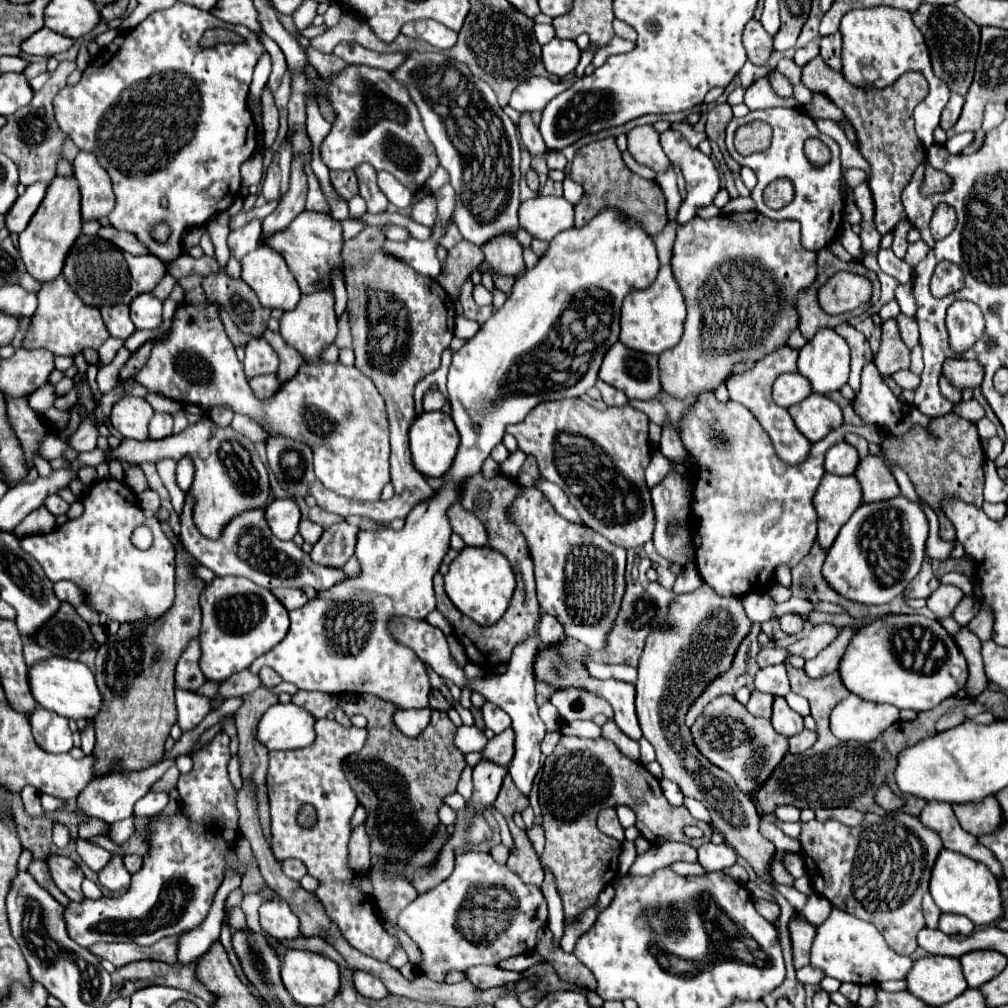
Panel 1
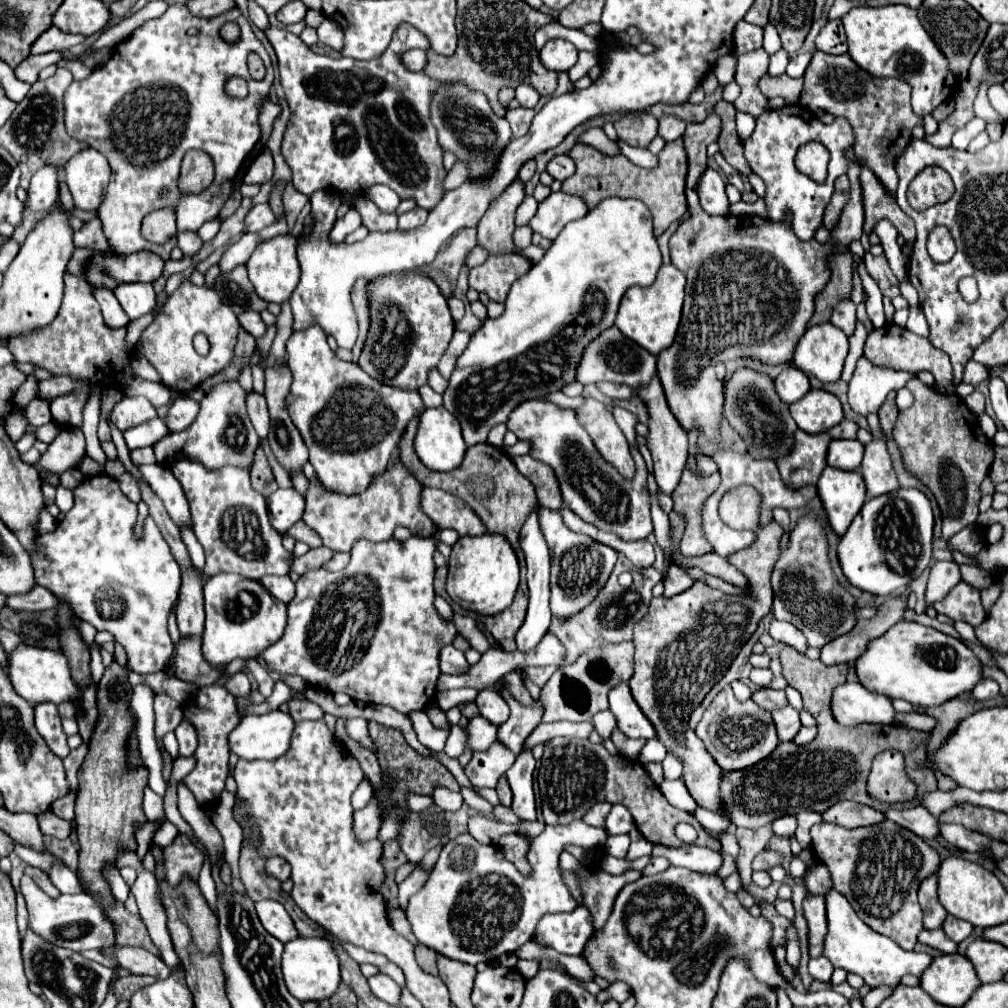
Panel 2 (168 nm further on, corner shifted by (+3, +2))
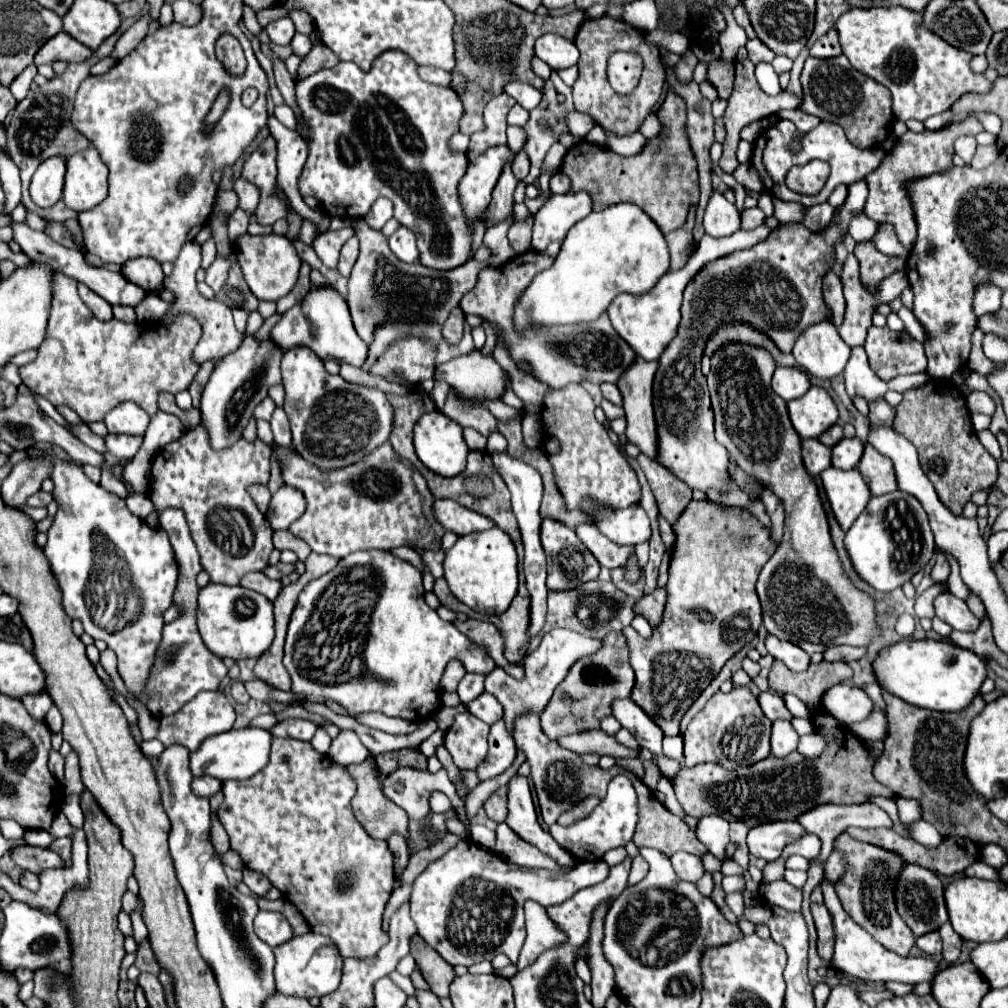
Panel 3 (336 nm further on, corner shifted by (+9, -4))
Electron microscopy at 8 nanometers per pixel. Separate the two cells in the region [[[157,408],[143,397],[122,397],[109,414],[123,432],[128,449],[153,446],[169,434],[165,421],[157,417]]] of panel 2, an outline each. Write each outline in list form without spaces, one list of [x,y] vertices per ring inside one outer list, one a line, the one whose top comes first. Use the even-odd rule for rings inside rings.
[[[126,395],[114,405],[109,417],[113,424],[124,433],[125,430],[157,418],[156,412],[157,408],[154,408],[146,398]]]
[[[157,417],[132,429],[125,430],[123,434],[128,449],[140,449],[141,447],[153,446],[162,437],[169,434],[169,431],[165,421]]]

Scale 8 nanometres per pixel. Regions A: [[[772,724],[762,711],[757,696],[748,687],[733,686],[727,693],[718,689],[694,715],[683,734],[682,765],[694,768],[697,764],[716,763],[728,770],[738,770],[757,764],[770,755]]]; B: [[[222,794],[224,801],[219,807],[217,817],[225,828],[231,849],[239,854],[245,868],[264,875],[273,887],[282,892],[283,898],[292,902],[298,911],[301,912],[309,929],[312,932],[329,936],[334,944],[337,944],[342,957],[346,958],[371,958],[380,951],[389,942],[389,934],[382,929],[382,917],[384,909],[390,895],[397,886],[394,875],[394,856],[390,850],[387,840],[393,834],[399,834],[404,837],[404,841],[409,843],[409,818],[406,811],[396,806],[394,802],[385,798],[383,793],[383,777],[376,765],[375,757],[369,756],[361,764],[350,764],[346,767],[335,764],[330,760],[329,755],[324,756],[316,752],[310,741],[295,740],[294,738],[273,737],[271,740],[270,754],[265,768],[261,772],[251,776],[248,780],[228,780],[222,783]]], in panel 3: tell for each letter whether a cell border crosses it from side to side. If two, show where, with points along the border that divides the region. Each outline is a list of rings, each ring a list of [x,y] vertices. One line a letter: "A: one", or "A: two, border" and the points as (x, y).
A: one
B: two, border (345, 767), (356, 787), (354, 794), (350, 798), (353, 815), (369, 835), (386, 840)

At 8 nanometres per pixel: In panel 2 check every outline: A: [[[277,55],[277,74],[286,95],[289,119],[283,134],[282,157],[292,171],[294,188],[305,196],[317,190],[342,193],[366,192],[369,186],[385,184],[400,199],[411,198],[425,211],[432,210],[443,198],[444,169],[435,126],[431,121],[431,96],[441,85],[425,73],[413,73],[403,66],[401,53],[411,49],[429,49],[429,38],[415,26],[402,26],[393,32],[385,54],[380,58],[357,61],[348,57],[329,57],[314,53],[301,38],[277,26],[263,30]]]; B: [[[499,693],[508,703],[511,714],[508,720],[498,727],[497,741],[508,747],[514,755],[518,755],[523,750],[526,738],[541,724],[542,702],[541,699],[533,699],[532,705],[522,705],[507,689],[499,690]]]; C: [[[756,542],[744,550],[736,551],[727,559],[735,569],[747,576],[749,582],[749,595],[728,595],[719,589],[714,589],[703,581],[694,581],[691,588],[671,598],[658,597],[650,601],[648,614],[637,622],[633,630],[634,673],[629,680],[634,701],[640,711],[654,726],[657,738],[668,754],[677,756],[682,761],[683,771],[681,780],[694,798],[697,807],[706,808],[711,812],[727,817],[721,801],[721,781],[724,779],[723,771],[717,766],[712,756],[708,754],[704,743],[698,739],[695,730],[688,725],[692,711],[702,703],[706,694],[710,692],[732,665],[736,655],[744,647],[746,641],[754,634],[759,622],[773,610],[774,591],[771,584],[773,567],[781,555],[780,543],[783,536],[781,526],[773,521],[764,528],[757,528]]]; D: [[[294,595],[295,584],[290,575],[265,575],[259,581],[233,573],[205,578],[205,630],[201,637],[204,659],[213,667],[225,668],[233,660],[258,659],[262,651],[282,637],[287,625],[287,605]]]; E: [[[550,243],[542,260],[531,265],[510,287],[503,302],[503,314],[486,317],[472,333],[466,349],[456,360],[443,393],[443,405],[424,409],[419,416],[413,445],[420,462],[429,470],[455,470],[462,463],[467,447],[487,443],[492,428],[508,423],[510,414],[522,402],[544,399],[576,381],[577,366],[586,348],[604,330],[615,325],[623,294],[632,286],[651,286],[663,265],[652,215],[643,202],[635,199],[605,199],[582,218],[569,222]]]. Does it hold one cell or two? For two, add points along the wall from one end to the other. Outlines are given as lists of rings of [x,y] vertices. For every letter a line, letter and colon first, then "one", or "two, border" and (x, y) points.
A: one
B: one
C: one
D: two, border (259, 581), (266, 590), (286, 605)
E: two, border (443, 404), (459, 423), (461, 436), (466, 447)

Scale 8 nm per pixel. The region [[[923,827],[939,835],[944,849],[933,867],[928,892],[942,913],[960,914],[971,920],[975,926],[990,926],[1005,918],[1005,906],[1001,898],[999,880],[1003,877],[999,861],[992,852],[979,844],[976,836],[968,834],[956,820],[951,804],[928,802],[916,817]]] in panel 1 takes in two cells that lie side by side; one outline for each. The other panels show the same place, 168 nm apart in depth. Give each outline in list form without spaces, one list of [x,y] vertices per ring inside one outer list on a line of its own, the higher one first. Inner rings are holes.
[[[937,801],[928,802],[916,818],[920,820],[923,827],[930,828],[932,832],[939,835],[944,849],[959,852],[976,862],[982,862],[997,879],[1002,879],[1003,872],[1000,869],[999,861],[992,856],[991,851],[979,844],[976,836],[968,834],[961,828],[951,804]]]
[[[942,849],[933,867],[928,892],[942,913],[966,916],[975,926],[982,928],[1005,918],[999,884],[999,879],[982,862],[976,862],[959,852]]]

